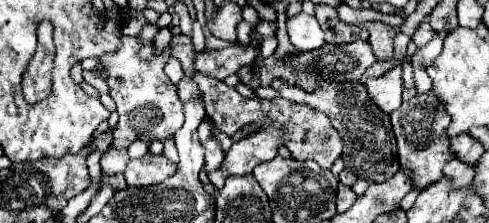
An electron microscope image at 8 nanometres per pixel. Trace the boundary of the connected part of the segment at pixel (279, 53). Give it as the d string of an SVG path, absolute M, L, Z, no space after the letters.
M277 24L277 50L275 50L275 58L283 58L283 56L291 56L297 54L287 38L287 30L285 24Z

